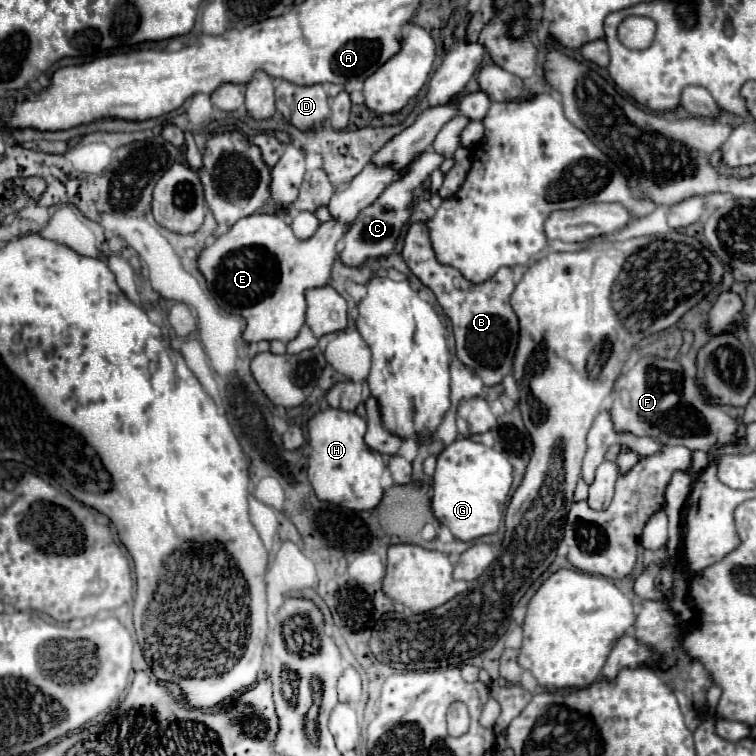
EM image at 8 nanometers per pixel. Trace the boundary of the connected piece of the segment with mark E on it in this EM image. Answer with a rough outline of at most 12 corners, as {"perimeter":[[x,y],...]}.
{"perimeter":[[368,164],[308,240],[240,218],[198,270],[246,342],[288,344],[336,244],[404,170]]}

